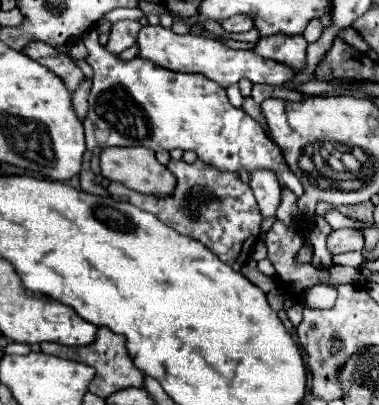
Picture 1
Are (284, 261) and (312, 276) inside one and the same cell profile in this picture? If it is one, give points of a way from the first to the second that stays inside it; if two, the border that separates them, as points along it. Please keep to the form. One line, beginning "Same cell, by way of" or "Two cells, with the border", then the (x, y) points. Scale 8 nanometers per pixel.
Same cell, by way of (297, 275)

